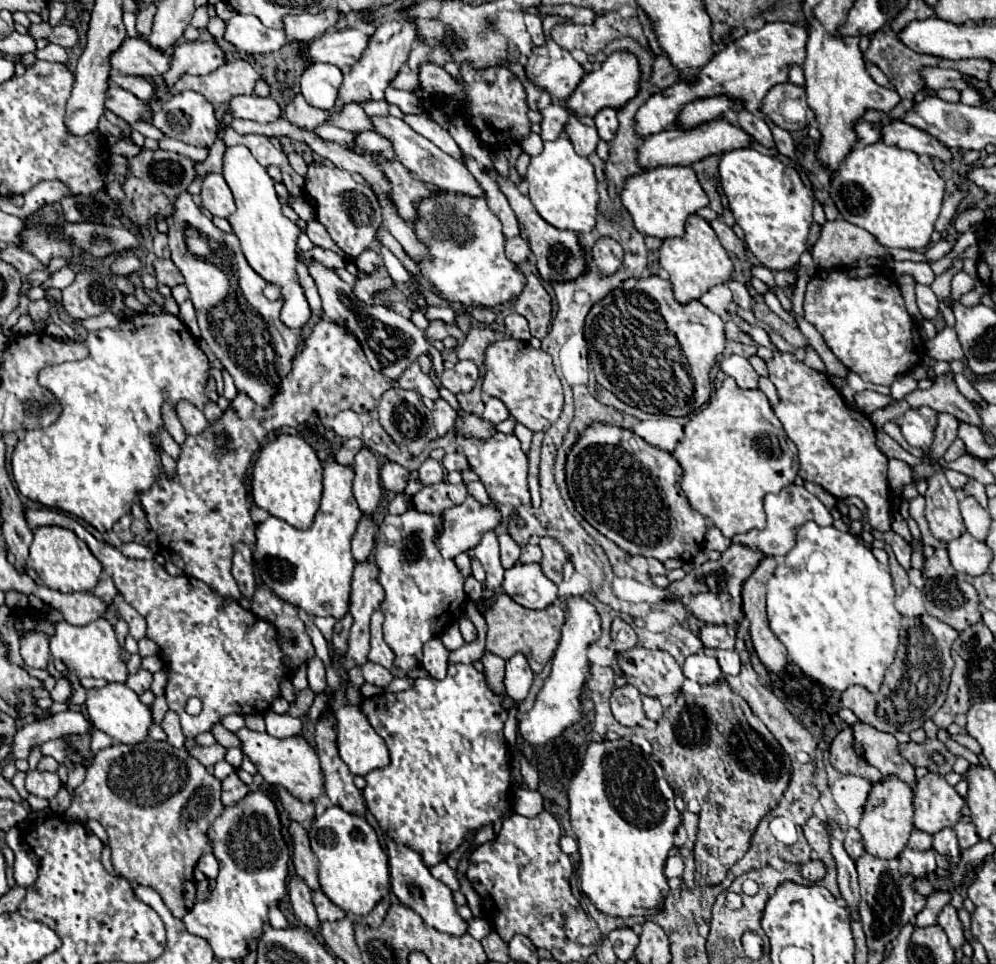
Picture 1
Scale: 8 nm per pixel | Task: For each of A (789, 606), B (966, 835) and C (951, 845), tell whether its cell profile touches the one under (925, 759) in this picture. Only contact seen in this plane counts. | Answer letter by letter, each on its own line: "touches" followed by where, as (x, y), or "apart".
A: apart
B: apart
C: apart

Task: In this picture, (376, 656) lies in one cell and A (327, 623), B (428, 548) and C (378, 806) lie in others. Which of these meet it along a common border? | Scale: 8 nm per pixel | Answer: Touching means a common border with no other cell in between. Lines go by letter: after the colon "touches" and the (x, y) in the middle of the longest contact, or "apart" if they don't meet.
A: apart
B: touches (385, 640)
C: apart

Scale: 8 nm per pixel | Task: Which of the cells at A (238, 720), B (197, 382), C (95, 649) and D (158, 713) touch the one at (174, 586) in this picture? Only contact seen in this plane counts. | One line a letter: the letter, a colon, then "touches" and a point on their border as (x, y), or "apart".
A: touches (232, 713)
B: touches (61, 511)
C: apart
D: touches (167, 702)

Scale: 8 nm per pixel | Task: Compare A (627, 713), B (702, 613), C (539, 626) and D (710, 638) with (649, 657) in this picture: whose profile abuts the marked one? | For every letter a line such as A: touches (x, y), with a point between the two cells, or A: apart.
A: touches (636, 687)
B: apart
C: apart
D: apart

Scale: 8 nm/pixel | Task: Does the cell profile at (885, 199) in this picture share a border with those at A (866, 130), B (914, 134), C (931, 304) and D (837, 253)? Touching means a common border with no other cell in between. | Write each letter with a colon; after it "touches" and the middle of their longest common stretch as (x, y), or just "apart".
A: touches (869, 144)
B: touches (905, 149)
C: apart
D: touches (875, 238)

